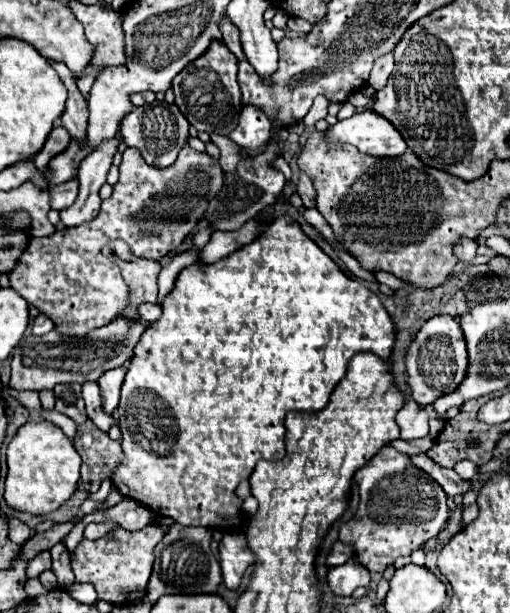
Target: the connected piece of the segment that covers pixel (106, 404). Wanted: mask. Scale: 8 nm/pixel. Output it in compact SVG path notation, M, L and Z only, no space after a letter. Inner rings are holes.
M125 366L121 368L113 368L109 372L105 372L101 378L99 378L99 388L101 388L101 398L103 398L103 410L107 414L111 414L117 404L119 404L119 390L121 390L121 382L125 378Z

